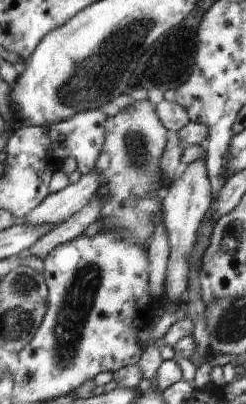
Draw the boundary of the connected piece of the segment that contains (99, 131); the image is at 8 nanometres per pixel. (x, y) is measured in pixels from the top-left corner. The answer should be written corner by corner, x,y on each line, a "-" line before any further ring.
95,109
91,111
85,111
75,115
75,118
64,122
54,123
53,126
49,126
49,139
53,143
53,131
69,131
69,139
67,139
67,151
71,151
77,161
77,171
81,175
87,175
96,169
97,157
103,149
103,141
105,141
105,121
107,121
107,115
101,111
101,109

